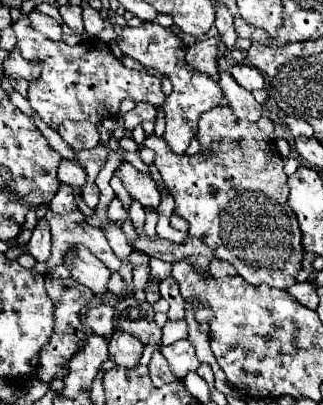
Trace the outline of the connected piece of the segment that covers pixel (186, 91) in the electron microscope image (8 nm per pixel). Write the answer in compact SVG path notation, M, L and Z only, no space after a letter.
M143 22L137 28L125 26L123 32L117 36L117 46L121 48L123 54L127 54L129 58L141 62L147 68L157 68L161 70L161 74L167 74L169 80L173 82L173 92L167 96L163 110L165 110L165 120L167 120L167 128L163 138L167 140L169 148L177 154L185 154L191 138L197 134L197 122L199 116L211 108L215 108L219 104L219 100L223 98L223 92L219 88L217 82L213 82L207 74L199 74L193 72L187 64L185 64L185 44L169 30L163 28L159 24L151 24L151 22Z

